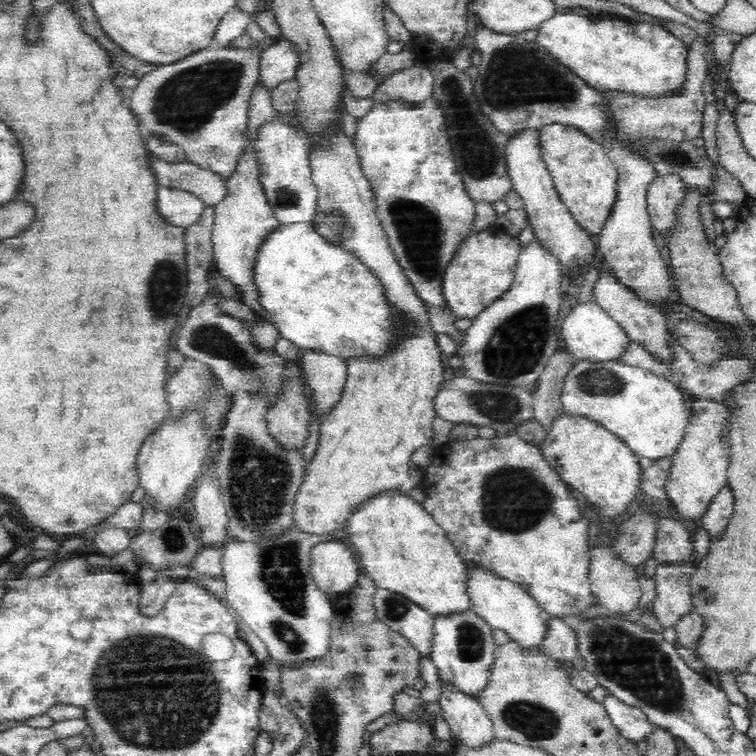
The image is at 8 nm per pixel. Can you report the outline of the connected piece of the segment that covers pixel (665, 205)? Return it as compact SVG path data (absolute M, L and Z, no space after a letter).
M670 174L655 178L646 190L646 212L651 224L662 233L674 222L674 208L687 192L679 180Z

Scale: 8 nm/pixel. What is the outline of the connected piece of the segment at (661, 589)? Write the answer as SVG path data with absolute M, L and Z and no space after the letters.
M691 561L659 564L655 572L657 596L652 613L664 627L674 627L688 613L695 610L691 580L697 568Z

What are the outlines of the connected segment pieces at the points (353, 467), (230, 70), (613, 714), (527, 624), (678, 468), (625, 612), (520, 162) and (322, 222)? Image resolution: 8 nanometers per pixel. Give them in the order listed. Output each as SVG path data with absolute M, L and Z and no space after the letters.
M422 331L417 335L414 335L409 341L406 341L403 345L399 346L399 349L392 353L385 359L377 361L368 361L368 359L350 359L346 362L346 380L344 382L344 390L341 394L340 400L336 403L336 406L323 418L320 425L320 436L318 438L318 445L314 456L308 460L305 464L304 478L296 492L293 511L295 515L295 527L297 530L310 534L313 537L318 537L319 540L324 541L324 538L320 536L328 536L336 530L342 530L344 532L350 524L350 518L354 514L358 514L360 509L371 500L371 498L379 497L390 493L400 493L400 495L406 495L414 490L415 485L423 478L421 469L414 470L408 467L408 462L411 460L411 454L414 450L424 446L424 444L432 445L432 421L437 417L437 410L435 409L435 398L438 391L441 389L441 384L444 381L444 370L447 369L445 365L445 358L442 353L437 349L435 342L435 333L428 333L428 331Z
M200 50L176 64L170 64L170 66L162 66L154 72L150 72L148 76L140 79L140 83L137 87L133 88L132 105L130 106L131 114L136 118L136 122L140 128L139 135L144 138L146 136L154 135L161 137L168 143L178 145L182 147L185 152L185 160L189 163L194 163L200 166L204 170L208 170L213 174L216 174L227 186L230 178L234 176L237 166L239 165L240 159L243 154L248 150L248 146L251 144L251 138L249 135L249 118L250 118L250 102L253 90L258 86L258 57L261 50L254 50L254 52L245 52L244 50Z
M607 696L603 705L620 734L632 742L645 741L656 726L640 709L628 706L614 696Z
M469 564L470 597L474 603L475 613L493 629L500 629L508 635L510 641L521 648L525 656L541 652L541 644L548 634L552 619L568 621L567 617L552 616L542 610L535 599L532 599L520 586L512 584L496 575L484 571L478 565Z
M700 399L695 402L684 440L673 456L671 473L665 486L666 498L678 516L677 522L681 524L695 522L699 525L708 514L714 497L727 485L728 453L726 445L720 441L724 418L726 406L723 403Z
M600 539L592 545L591 564L589 566L589 586L594 605L608 609L614 616L629 616L630 613L638 611L640 600L642 600L642 590L639 586L639 575L634 568L624 565L615 560L613 554L606 550L608 542Z
M524 129L513 134L507 144L507 167L512 178L513 189L524 199L527 226L531 226L534 239L546 249L558 264L576 267L584 271L596 262L596 246L591 235L578 227L574 217L554 188L552 176L540 155L539 129Z
M336 206L332 210L316 208L316 212L314 212L308 225L330 245L345 248L343 246L343 232L347 227L347 222L347 214L344 214L343 210Z

